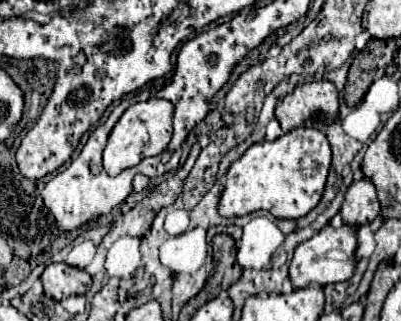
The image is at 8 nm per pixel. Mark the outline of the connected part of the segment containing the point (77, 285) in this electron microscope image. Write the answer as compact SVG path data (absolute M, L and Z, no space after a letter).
M51 263L45 267L41 283L47 297L61 301L69 295L85 295L87 287L91 287L91 277L83 269L67 263Z

